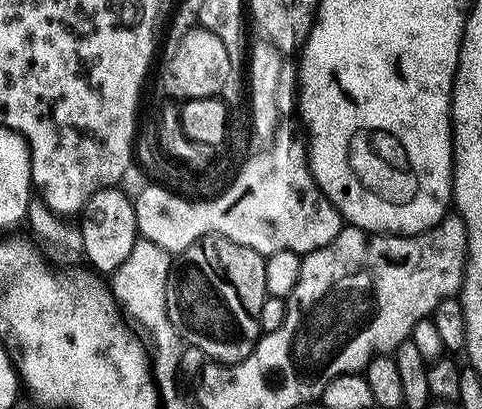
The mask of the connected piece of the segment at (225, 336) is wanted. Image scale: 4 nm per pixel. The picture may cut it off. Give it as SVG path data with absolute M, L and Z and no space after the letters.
M201 238L179 257L174 268L174 279L170 284L170 312L178 325L183 339L192 344L200 352L208 355L207 359L225 366L245 360L254 350L254 346L262 335L260 320L252 320L248 312L244 312L244 304L240 304L240 292L224 280L224 272L220 272L220 264L216 264L216 252L212 252L212 244L207 238Z

